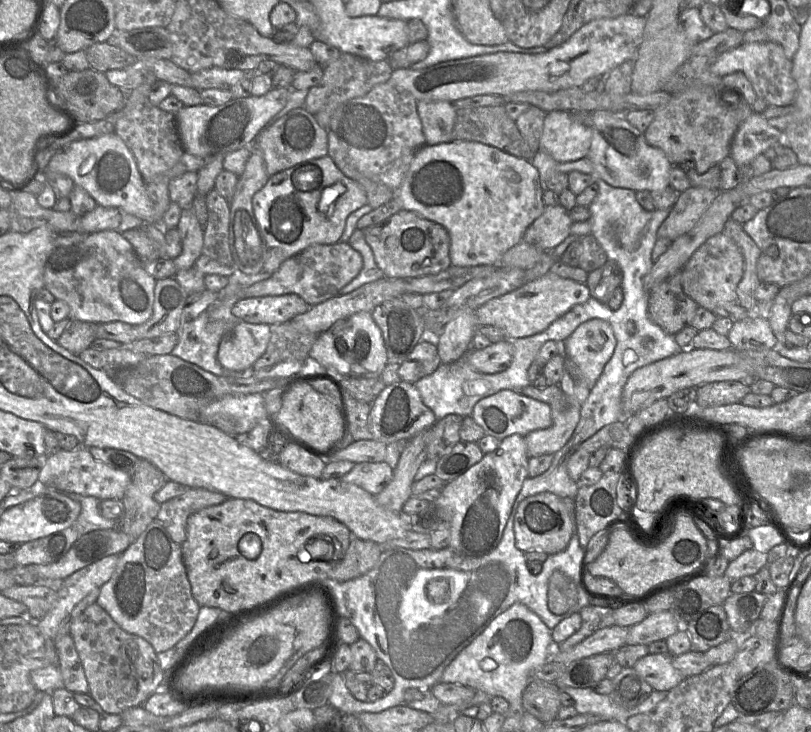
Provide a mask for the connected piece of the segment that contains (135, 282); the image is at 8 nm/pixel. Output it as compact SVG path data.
M101 231L89 234L83 241L79 243L70 246L55 248L46 261L43 278L44 278L44 289L50 291L56 300L63 300L69 305L70 307L69 318L71 319L96 324L119 321L119 322L125 322L130 325L139 325L146 322L151 317L153 312L154 289L157 280L147 273L143 262L141 262L140 259L135 254L135 251L131 243L128 240L126 240L119 232Z

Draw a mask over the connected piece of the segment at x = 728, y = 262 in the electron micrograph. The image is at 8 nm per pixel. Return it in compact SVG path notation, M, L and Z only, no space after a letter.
M723 232L707 239L685 263L681 284L698 306L712 312L717 303L738 302L737 287L744 273L744 257L739 246Z

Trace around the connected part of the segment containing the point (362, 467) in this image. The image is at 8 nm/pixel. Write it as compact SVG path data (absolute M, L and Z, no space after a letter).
M385 461L356 463L341 479L376 495L391 482L393 470Z

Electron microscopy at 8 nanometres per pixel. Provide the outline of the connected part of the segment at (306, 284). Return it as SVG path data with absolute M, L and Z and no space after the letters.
M338 242L335 244L314 244L300 253L287 258L273 272L269 278L256 282L239 290L239 299L263 296L279 296L284 294L296 294L300 296L306 303L312 306L318 305L339 295L340 290L350 283L362 270L363 259L359 252L354 250L348 243Z

